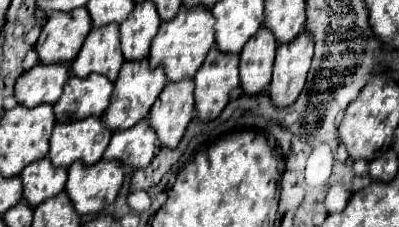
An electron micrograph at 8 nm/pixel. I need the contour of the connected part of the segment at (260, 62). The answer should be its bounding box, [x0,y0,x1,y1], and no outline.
[240,26,276,96]

